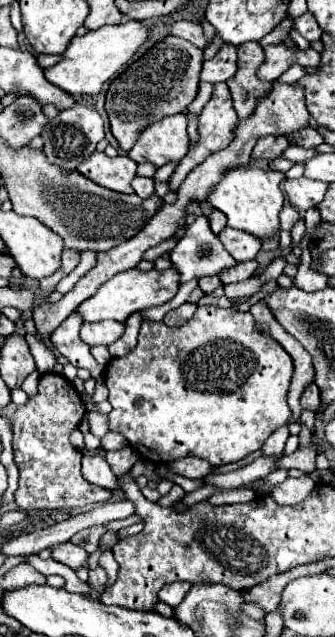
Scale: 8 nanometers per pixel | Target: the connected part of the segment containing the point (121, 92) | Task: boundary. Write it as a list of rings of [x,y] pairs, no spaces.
[[[168,35],[162,41],[154,43],[140,59],[130,63],[124,73],[120,73],[108,87],[106,93],[106,113],[110,119],[112,135],[118,139],[124,151],[130,151],[138,135],[154,121],[186,113],[188,105],[194,101],[200,83],[202,69],[202,49],[194,43]]]

